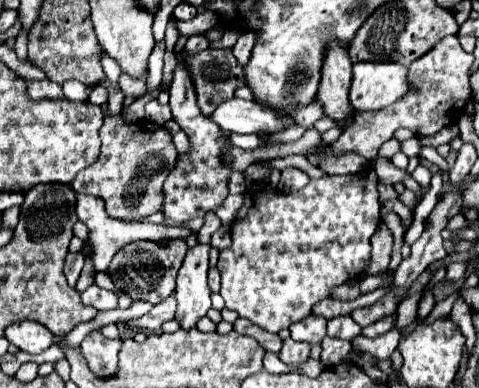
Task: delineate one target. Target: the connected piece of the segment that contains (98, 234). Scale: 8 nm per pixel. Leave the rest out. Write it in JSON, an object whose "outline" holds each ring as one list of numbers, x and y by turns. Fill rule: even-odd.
{"outline":[[78,195,76,197,76,213,78,213,78,219,88,227,88,245,90,245,90,261,94,265,96,271,104,271,108,273,108,267,110,267,110,261,112,257,116,255,116,251,126,245,126,243,132,243,132,241,138,241,138,239,176,239,176,237,182,237,186,239,190,235,190,229,184,229,184,227,168,227,168,225,162,225,162,223,124,223,124,221,116,221,112,217,108,217,108,213,104,213,104,205,100,201,100,197,94,197,94,195]]}

